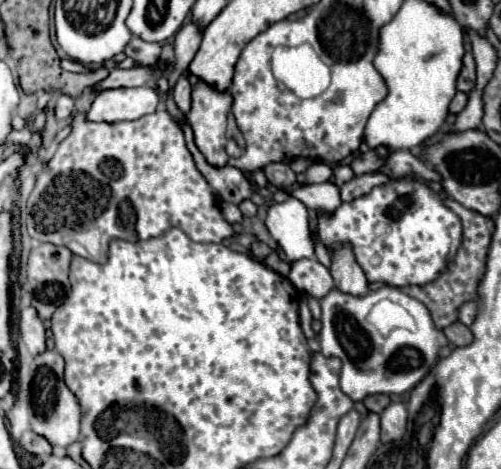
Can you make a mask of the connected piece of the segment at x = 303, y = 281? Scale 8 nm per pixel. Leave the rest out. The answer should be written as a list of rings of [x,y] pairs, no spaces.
[[[299,259],[291,265],[289,281],[299,289],[307,291],[315,299],[321,299],[333,287],[333,277],[325,265],[317,259]]]

